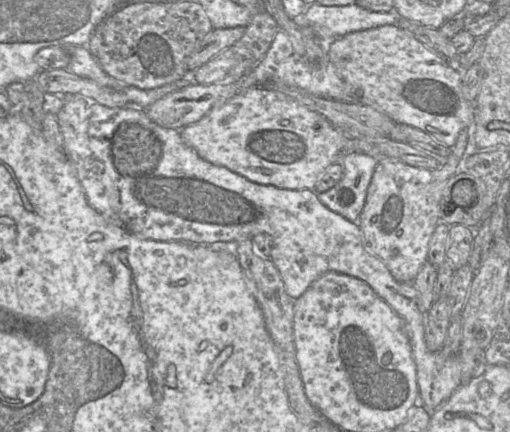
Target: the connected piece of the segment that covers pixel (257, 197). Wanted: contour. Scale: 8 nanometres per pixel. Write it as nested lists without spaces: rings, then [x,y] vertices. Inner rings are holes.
[[[63,95],[64,104],[60,111],[57,113],[57,120],[61,129],[64,139],[64,152],[73,164],[77,173],[78,179],[84,189],[89,205],[99,212],[103,218],[108,222],[124,229],[126,232],[137,236],[142,239],[149,239],[163,242],[185,242],[192,244],[211,244],[211,243],[237,243],[247,238],[253,238],[260,233],[266,233],[271,236],[271,255],[270,259],[277,268],[280,277],[284,282],[287,294],[293,299],[297,300],[302,296],[310,285],[322,274],[328,271],[335,271],[345,275],[356,277],[367,283],[375,293],[384,300],[403,320],[405,331],[408,336],[414,362],[416,364],[417,383],[419,395],[424,403],[423,408],[428,410],[436,410],[440,407],[451,395],[464,383],[468,382],[473,376],[478,376],[482,372],[485,363],[483,362],[484,351],[477,350],[462,350],[453,355],[445,355],[438,352],[431,352],[425,343],[425,319],[426,314],[422,313],[417,304],[417,292],[414,288],[413,282],[399,282],[397,281],[386,265],[375,255],[369,252],[364,243],[361,229],[357,222],[351,222],[342,217],[336,212],[331,211],[318,198],[318,193],[315,190],[302,189],[291,190],[282,189],[273,185],[261,185],[248,180],[247,178],[239,175],[224,166],[212,164],[201,158],[196,150],[187,144],[182,139],[180,130],[165,128],[154,121],[152,121],[145,109],[142,108],[109,108],[107,106],[97,103],[93,99],[88,99],[82,95]]]

